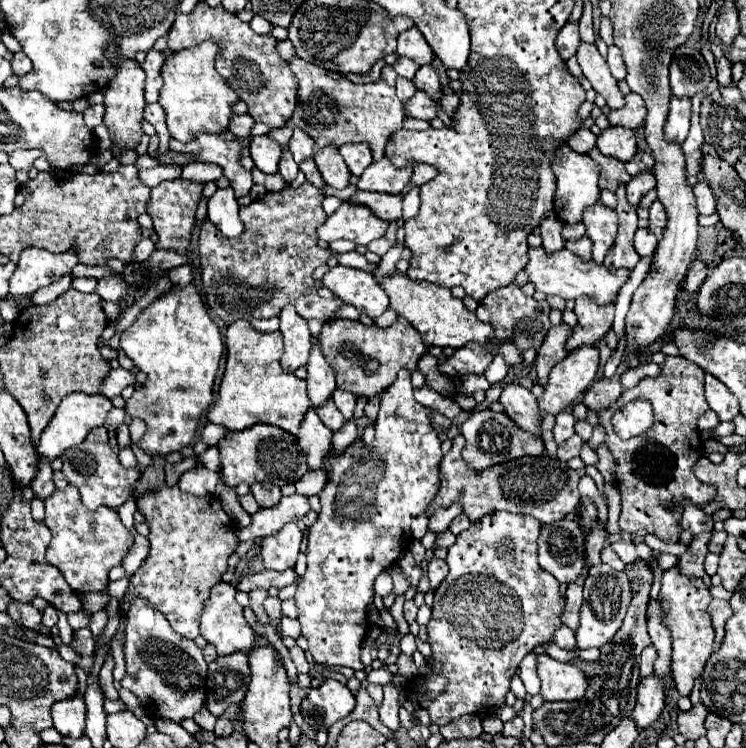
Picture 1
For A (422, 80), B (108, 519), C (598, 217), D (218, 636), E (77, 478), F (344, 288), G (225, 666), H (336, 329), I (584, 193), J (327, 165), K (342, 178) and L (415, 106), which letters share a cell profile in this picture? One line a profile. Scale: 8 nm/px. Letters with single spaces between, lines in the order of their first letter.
A
B
C
D
E
F
G
H
I
J K
L

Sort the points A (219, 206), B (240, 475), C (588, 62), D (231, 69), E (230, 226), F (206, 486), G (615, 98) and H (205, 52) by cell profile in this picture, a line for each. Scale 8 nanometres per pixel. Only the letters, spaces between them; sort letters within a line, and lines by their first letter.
A E
B
C G
D
F
H

